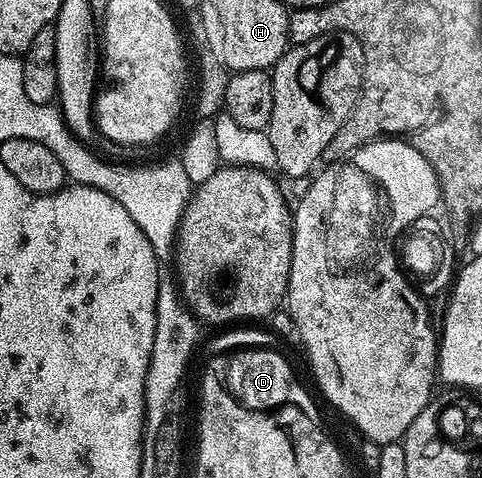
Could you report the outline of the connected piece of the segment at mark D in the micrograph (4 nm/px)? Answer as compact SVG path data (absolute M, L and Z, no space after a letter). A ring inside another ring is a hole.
M273 347L238 349L212 356L209 373L226 387L238 403L252 411L270 411L289 404L299 408L307 417L317 419L319 413L312 397L295 382L290 363Z

